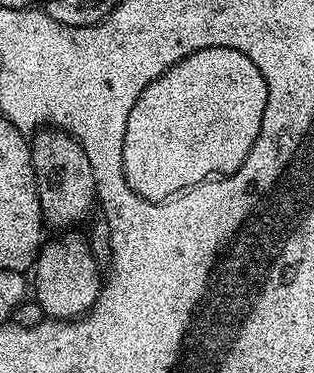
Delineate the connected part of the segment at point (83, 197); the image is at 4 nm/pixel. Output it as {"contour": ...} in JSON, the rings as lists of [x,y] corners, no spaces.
{"contour":[[[42,128],[33,135],[30,142],[32,168],[36,176],[36,192],[40,196],[42,220],[47,227],[55,226],[55,231],[66,232],[77,222],[85,223],[96,206],[92,164],[84,156],[84,148],[75,138],[63,134],[57,128]]]}

